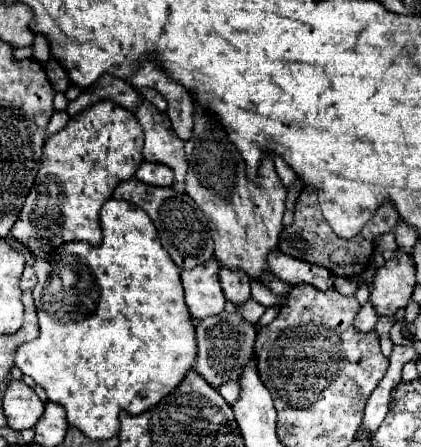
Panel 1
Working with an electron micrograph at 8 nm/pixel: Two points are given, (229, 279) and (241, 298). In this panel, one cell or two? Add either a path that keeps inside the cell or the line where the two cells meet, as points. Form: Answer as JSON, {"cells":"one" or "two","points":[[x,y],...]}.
{"cells":"one","points":[[230,290]]}

